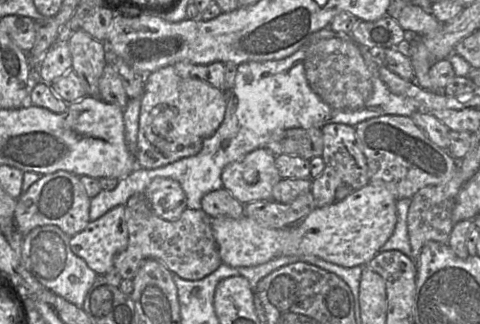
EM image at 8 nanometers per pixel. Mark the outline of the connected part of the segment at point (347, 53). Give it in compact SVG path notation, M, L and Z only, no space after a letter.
M326 27L314 33L308 42L295 53L280 60L250 61L238 65L234 85L227 92L227 106L224 119L212 136L203 143L201 151L174 161L165 166L146 169L136 167L129 175L119 180L111 190L102 190L91 198L89 217L94 221L109 210L124 205L136 193L157 177L171 178L180 183L186 198L188 209L201 208L202 198L209 192L223 188L222 172L235 161L248 153L265 148L275 132L291 128L321 129L328 124L344 124L355 127L357 124L384 115L412 116L424 107L415 100L395 94L382 80L380 66L373 60L370 48L357 43L350 33L333 31Z

